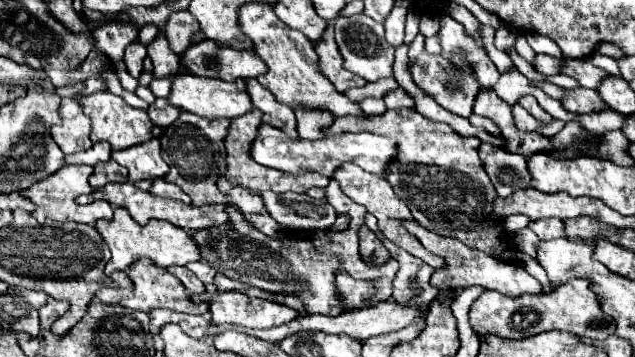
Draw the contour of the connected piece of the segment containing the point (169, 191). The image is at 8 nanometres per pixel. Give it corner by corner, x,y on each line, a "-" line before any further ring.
162,179
152,181
150,193
152,193
154,197
164,197
164,199
180,199
180,201
184,201
184,203
190,203
190,197
188,197
186,193
182,193
176,185
166,183
166,181
162,181

